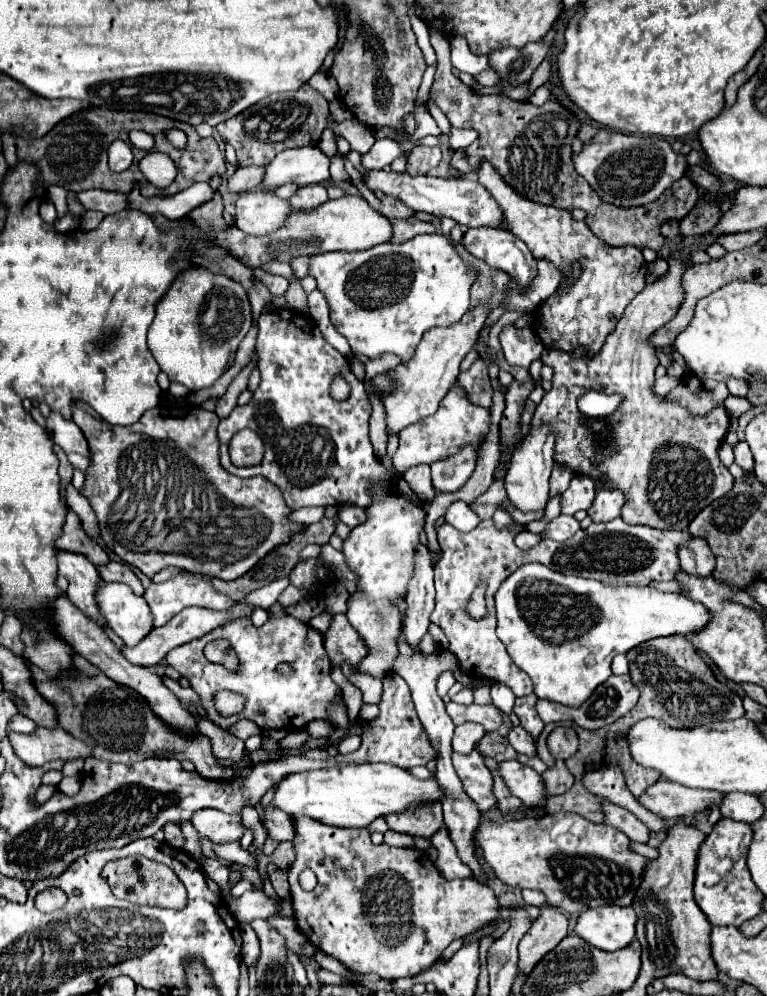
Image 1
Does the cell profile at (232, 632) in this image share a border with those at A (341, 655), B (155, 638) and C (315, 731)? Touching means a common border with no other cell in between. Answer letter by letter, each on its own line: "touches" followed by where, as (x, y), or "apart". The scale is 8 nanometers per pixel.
A: touches (326, 651)
B: touches (207, 633)
C: touches (317, 719)

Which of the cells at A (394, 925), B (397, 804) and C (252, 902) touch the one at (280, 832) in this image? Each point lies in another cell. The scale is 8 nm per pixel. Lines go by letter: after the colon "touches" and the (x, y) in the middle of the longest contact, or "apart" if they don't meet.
A: touches (294, 825)
B: touches (281, 810)
C: apart

